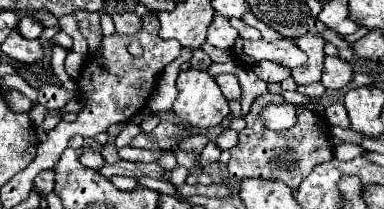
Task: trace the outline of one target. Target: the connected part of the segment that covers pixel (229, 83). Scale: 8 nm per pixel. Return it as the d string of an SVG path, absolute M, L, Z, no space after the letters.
M218 75L216 83L220 85L220 89L228 101L240 97L240 85L238 85L238 79L234 75Z

